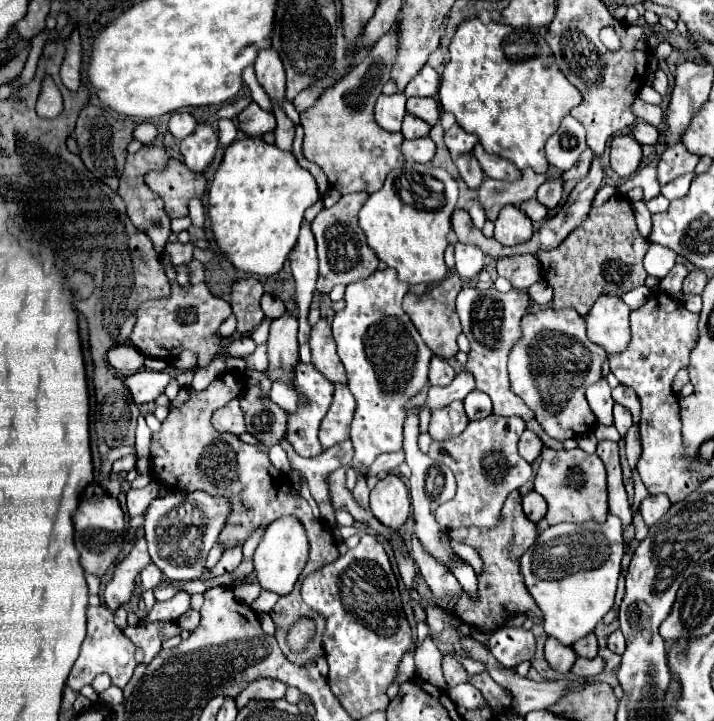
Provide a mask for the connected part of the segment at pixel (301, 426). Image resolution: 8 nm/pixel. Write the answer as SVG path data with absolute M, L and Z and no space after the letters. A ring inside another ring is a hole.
M298 365L296 367L296 391L300 395L298 409L296 413L288 413L288 429L286 429L285 439L294 447L294 451L302 457L316 457L324 449L320 445L318 438L320 423L332 403L332 393L334 387L310 365Z

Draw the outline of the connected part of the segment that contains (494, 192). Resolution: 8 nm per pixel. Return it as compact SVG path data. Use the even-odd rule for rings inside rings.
M532 169L522 171L522 179L518 179L518 181L486 179L478 187L478 197L476 199L484 207L486 217L490 221L494 221L504 205L520 205L522 201L532 199L536 195L538 187L546 179L548 179L546 175L538 175Z

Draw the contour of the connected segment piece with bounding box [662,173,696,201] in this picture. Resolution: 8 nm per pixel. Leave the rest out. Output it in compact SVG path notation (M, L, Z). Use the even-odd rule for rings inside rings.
M686 173L686 175L674 179L672 183L668 183L668 187L662 187L662 195L664 195L666 199L670 199L670 201L684 197L684 195L688 193L688 187L690 187L694 175L696 175L696 173Z

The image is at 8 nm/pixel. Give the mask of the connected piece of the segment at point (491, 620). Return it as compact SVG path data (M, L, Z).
M512 491L502 507L500 523L492 529L486 527L460 527L452 529L450 537L474 547L480 557L484 559L484 573L478 575L478 593L480 597L472 601L466 593L460 597L460 621L480 629L480 631L494 631L506 625L506 621L518 613L524 613L528 617L540 619L542 613L536 607L534 599L530 597L524 577L520 573L520 557L526 553L526 549L536 541L536 525L524 515L522 511L522 495L520 491Z

